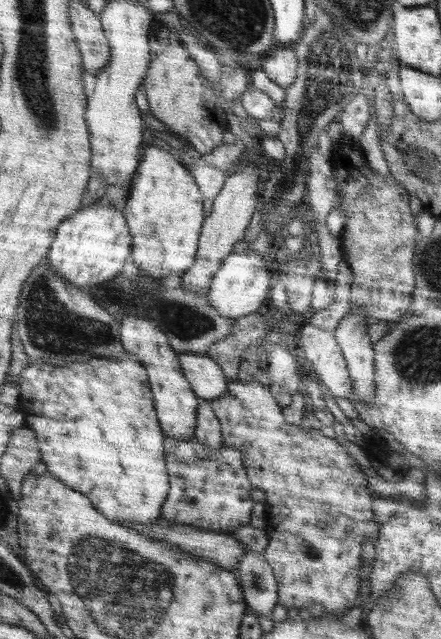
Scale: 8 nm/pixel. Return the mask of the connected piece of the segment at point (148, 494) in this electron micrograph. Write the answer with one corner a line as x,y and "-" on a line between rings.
124,352
120,357
110,358
110,360
108,358
102,358
102,360
96,360
96,358
86,361
79,360
79,362
71,362
66,366
62,366
62,368
52,368
49,362
46,364
45,360
42,360
42,362
40,360
30,361
30,365
24,368
20,375
20,391
21,395
16,409
20,410
24,415
25,428
32,429
36,433
38,448
40,448
40,460
46,463
48,473
61,480
68,488
87,496
92,506
114,523
120,524
120,522
127,521
138,524
152,524
159,519
162,515
161,506
169,491
169,476
164,454
166,436
162,432
157,419
146,369
134,355

